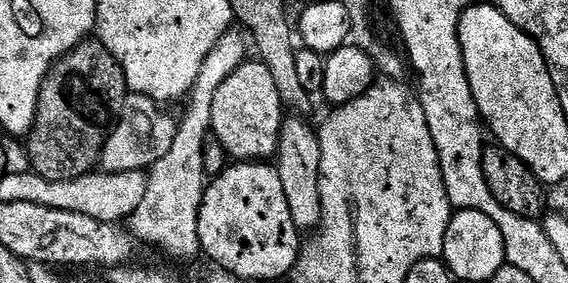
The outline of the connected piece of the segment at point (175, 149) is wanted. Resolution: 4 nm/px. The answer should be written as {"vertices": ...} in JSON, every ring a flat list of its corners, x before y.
{"vertices":[[236,32,225,33,214,47,214,51,206,55,202,71,198,71,198,79,193,83,191,92,187,94,188,110,185,111,184,118,179,118,174,143,147,174,141,202,126,221,129,229,127,232,133,238,136,236,142,244,161,249,166,256,173,257,176,261,192,261,202,253,198,235,198,215,206,188,204,144,210,141,212,132,214,95,218,95,218,87,222,87,222,83,226,83,232,72,246,60,245,34]]}

